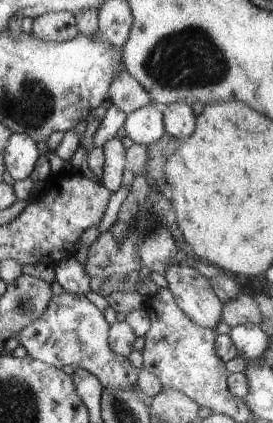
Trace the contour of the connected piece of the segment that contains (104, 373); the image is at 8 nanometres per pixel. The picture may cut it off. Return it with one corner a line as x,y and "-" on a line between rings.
70,292
54,295
46,311
28,324
16,336
27,349
28,355
54,367
73,367
93,373
108,389
132,390
137,384
140,369
133,367
127,357
114,353
109,346
109,327
102,311
85,295
77,296

